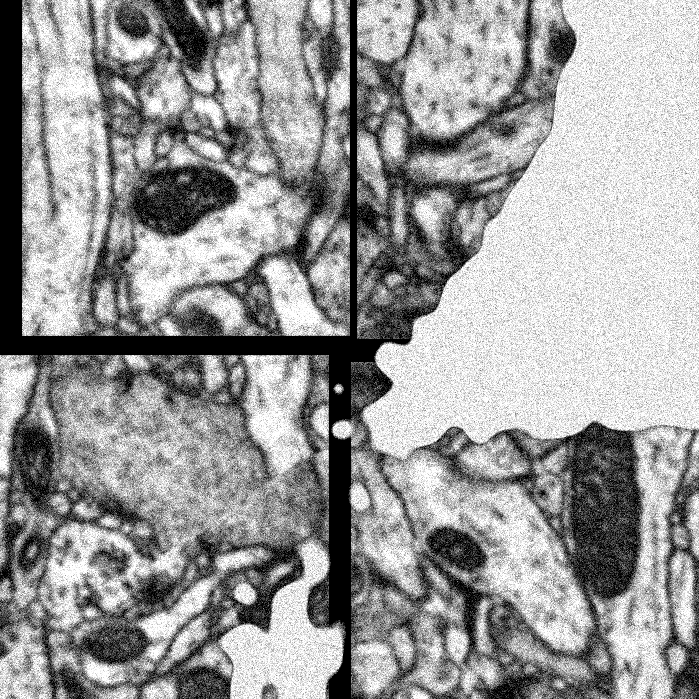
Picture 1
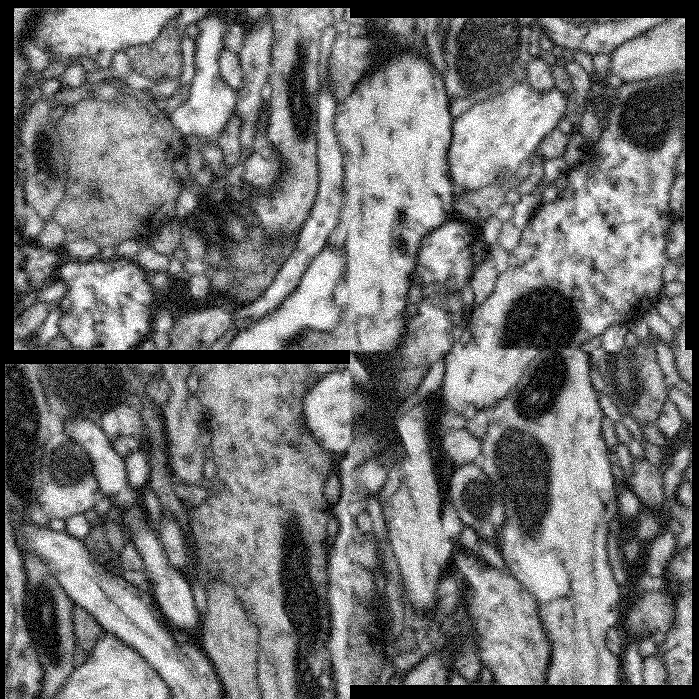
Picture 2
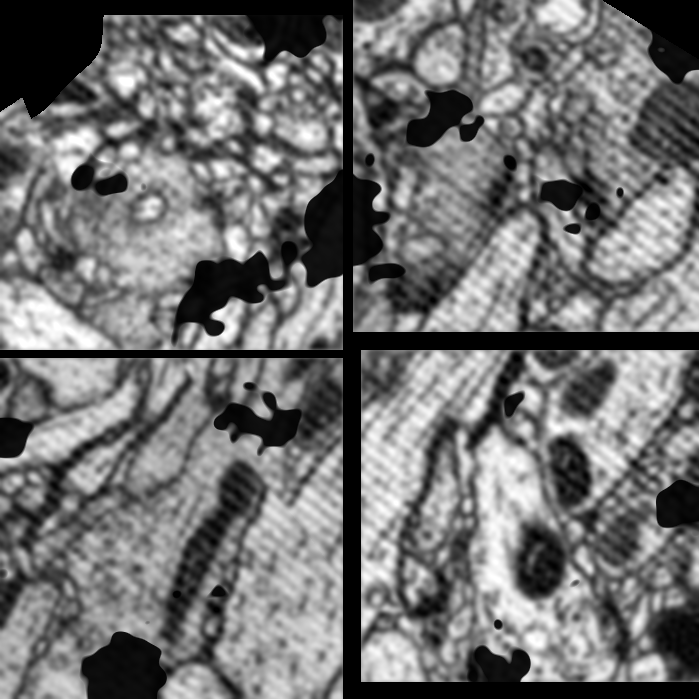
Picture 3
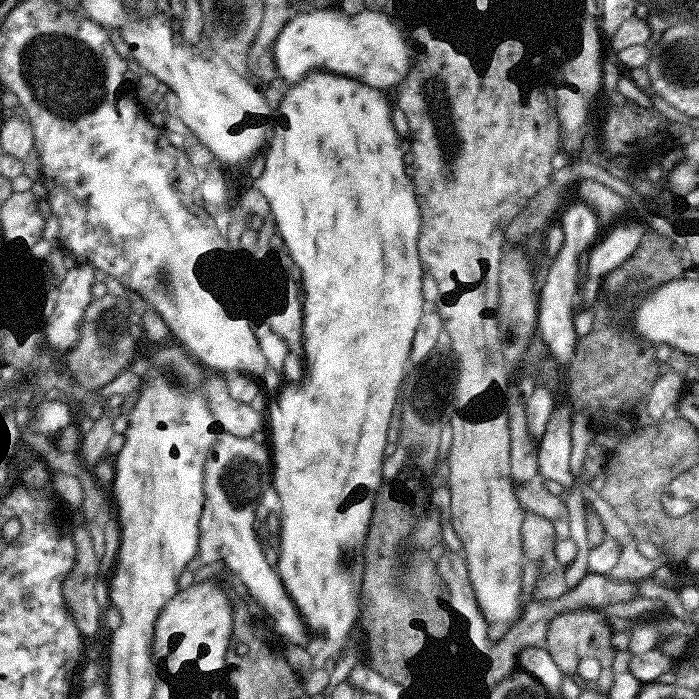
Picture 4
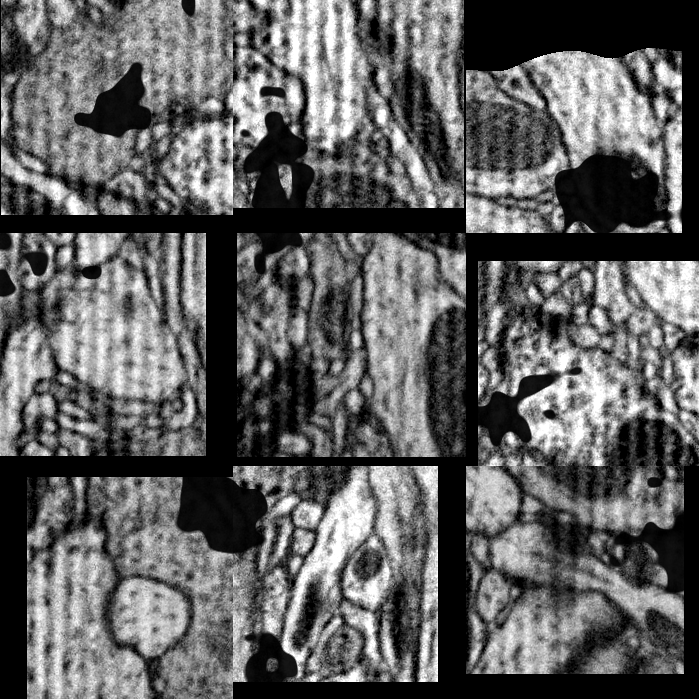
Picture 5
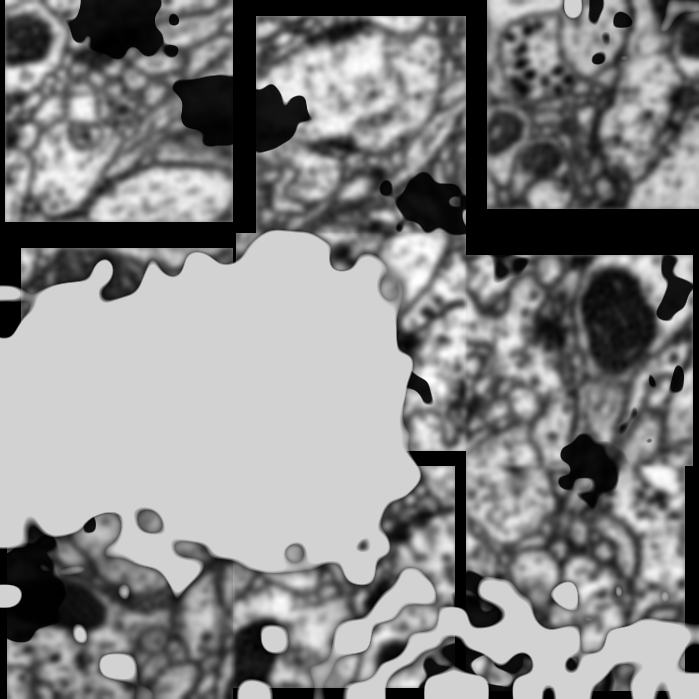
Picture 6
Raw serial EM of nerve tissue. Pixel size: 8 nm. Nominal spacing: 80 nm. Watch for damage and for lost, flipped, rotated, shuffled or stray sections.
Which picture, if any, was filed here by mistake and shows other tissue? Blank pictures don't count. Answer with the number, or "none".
6

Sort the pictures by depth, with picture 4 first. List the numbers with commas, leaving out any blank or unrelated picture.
4, 3, 2, 5, 1

